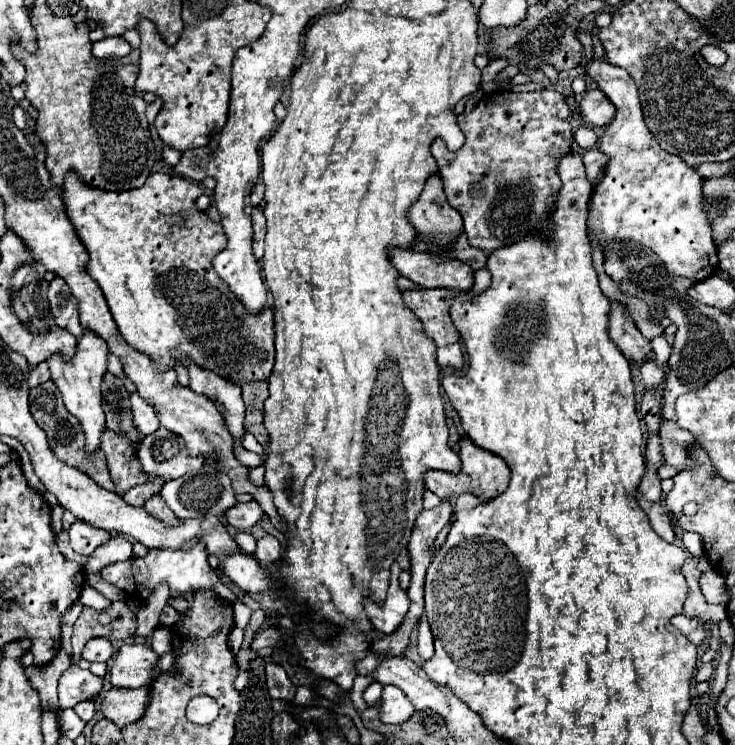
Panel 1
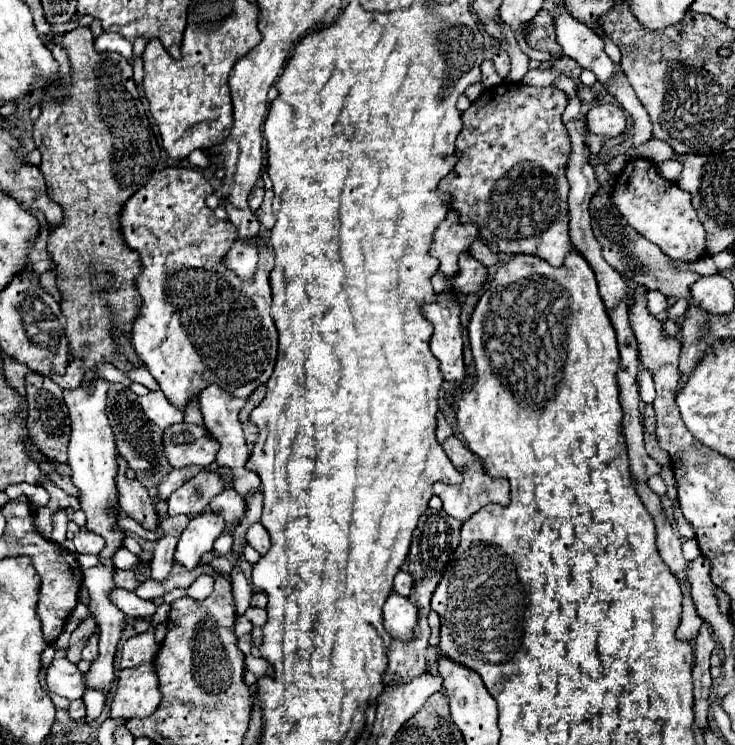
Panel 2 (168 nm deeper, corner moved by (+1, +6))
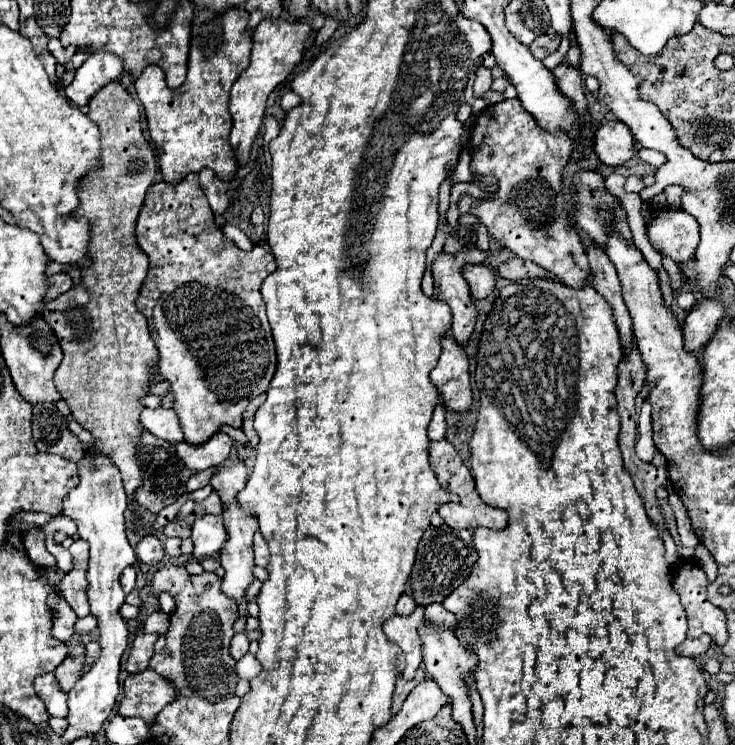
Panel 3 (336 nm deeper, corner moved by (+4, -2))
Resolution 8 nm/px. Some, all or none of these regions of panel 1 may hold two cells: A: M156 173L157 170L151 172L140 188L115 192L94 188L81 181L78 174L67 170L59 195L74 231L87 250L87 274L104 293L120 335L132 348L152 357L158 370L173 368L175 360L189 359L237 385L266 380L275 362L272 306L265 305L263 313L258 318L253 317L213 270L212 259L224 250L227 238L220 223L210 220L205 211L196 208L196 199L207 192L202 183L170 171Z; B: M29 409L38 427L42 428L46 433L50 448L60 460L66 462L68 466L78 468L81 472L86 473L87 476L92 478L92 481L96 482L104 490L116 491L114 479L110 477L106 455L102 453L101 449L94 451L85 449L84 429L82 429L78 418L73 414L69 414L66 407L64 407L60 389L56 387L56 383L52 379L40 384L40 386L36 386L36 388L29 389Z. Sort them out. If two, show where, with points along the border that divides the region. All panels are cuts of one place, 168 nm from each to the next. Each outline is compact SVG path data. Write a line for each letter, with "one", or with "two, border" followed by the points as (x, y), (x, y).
A: one
B: one

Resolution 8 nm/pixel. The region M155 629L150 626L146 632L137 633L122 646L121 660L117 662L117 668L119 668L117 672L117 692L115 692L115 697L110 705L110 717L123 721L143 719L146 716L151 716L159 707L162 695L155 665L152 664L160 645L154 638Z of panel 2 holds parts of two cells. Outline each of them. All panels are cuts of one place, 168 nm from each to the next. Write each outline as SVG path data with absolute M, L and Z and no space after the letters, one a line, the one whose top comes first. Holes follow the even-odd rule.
M150 626L146 632L137 633L136 636L131 637L124 643L121 660L117 662L117 668L136 668L139 664L155 661L160 645L154 638L155 629Z
M143 663L136 668L119 669L117 680L110 717L123 721L143 719L157 710L162 695L155 665Z

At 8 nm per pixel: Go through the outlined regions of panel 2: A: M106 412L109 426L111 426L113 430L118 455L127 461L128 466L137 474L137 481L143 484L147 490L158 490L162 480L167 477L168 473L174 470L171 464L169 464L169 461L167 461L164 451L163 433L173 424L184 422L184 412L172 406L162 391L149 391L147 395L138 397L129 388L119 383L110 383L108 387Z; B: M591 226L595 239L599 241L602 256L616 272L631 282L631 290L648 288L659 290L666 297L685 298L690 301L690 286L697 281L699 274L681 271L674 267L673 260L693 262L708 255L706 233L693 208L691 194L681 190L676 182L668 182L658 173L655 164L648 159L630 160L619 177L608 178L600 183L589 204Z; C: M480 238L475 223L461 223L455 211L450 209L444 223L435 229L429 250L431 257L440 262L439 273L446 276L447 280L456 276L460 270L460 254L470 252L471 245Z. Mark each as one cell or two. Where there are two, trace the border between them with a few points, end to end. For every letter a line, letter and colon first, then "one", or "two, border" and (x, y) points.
A: two, border (138, 397), (138, 404), (142, 412), (163, 431)
B: two, border (616, 177), (611, 197), (618, 211), (635, 230), (673, 259)
C: one

